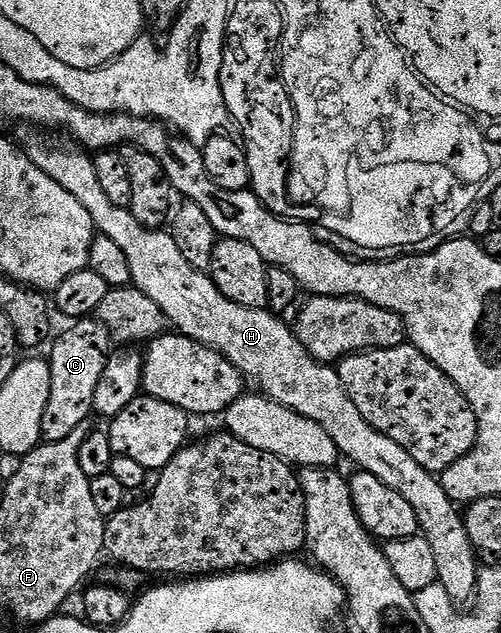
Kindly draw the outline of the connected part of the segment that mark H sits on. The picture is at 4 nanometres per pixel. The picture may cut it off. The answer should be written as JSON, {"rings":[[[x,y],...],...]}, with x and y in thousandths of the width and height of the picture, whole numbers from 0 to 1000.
{"rings":[[[54,207],[42,221],[42,234],[54,248],[98,283],[122,289],[186,346],[196,367],[218,371],[234,390],[242,390],[250,409],[257,409],[261,449],[271,457],[289,460],[321,491],[329,491],[335,509],[369,532],[383,532],[419,551],[431,551],[475,589],[483,589],[495,603],[501,602],[523,626],[543,627],[553,637],[641,668],[665,694],[687,724],[709,733],[723,746],[752,750],[768,769],[784,769],[792,782],[804,784],[814,795],[824,795],[832,807],[836,839],[864,864],[864,883],[872,888],[872,923],[888,927],[910,956],[932,959],[946,951],[956,929],[956,900],[960,888],[948,878],[948,866],[928,839],[924,810],[910,793],[888,782],[882,758],[870,749],[848,744],[800,700],[784,700],[776,687],[760,687],[713,649],[713,637],[697,630],[689,611],[677,597],[675,581],[633,569],[617,561],[601,536],[589,528],[579,512],[565,509],[559,496],[539,488],[481,485],[465,472],[449,472],[441,460],[423,447],[419,436],[403,425],[387,425],[361,403],[353,384],[345,384],[339,367],[325,362],[291,362],[273,346],[265,346],[259,330],[232,327],[210,310],[202,289],[194,284],[194,264],[184,243],[158,231],[152,223],[118,213],[112,223],[100,223],[86,207]]]}

